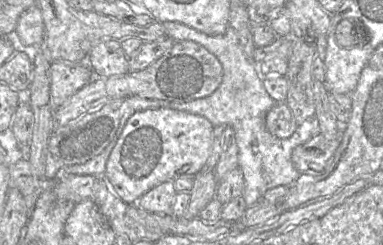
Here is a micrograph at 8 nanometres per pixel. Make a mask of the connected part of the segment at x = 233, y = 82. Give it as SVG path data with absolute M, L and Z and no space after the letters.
M166 21L163 23L165 34L175 42L194 41L217 57L223 68L222 82L209 96L187 102L170 102L159 99L131 96L121 104L119 127L109 144L94 158L86 163L62 168L61 175L92 175L103 177L108 157L115 147L127 120L136 112L154 108L170 108L205 117L214 126L229 125L235 131L238 146L238 167L244 177L242 198L247 207L261 201L266 191L278 186L290 186L300 175L291 161L293 150L308 141L318 131L318 121L313 117L307 119L296 128L289 138L278 138L272 135L265 126L268 111L277 103L266 91L263 76L256 64L249 61L239 44L236 31L229 27L224 34L208 35L185 24Z

